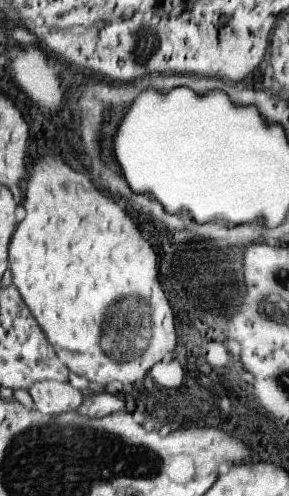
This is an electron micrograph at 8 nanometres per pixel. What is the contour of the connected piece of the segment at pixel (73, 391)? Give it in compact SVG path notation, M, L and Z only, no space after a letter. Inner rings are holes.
M42 380L30 386L34 407L52 417L76 411L82 405L82 390L69 382Z

